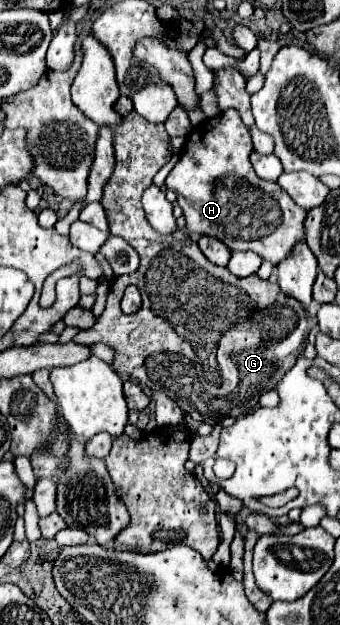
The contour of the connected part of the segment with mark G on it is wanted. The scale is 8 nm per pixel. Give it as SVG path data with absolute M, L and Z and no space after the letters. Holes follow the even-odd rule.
M132 111L132 113L128 113L128 115L122 119L120 125L112 127L112 131L114 131L114 157L116 157L116 165L114 165L112 177L110 177L110 179L106 181L106 185L104 185L102 207L104 207L106 217L108 217L108 223L110 223L110 233L122 237L126 243L130 243L130 245L138 251L138 255L140 255L140 271L136 271L134 275L116 277L116 279L112 281L110 293L108 293L108 303L106 303L104 313L98 317L98 321L94 323L92 329L80 331L80 333L74 337L74 341L76 341L76 343L84 343L84 345L90 345L90 343L106 343L106 345L112 345L114 351L118 353L116 359L114 359L114 371L130 375L132 379L136 379L138 383L142 383L142 385L148 387L148 389L164 391L164 393L166 393L170 399L174 399L174 401L180 405L180 409L182 409L186 415L190 415L194 421L202 421L202 423L216 425L216 423L220 423L220 421L226 419L226 417L240 417L240 415L244 415L244 413L256 409L256 407L258 407L260 395L266 393L266 391L276 389L276 385L278 385L280 379L286 375L286 371L290 371L290 369L294 367L296 359L302 355L302 351L304 351L304 347L306 347L306 337L308 337L308 313L304 311L304 307L300 305L300 301L296 301L294 297L284 295L276 283L264 281L264 279L260 279L258 275L240 279L240 277L232 275L226 267L218 267L218 265L210 263L210 261L202 255L202 251L198 249L198 245L196 245L188 235L184 235L182 231L176 231L176 233L166 235L166 237L164 237L164 235L156 235L156 231L152 231L150 223L146 221L146 215L144 215L144 209L142 209L142 195L144 190L152 183L152 177L170 161L170 155L168 155L168 141L170 141L170 137L168 137L168 133L166 133L166 127L164 127L162 123L150 123L150 121L146 121L144 117L140 117L140 115L136 115L136 113ZM128 285L136 285L136 287L140 289L140 293L142 293L142 307L140 307L140 311L136 311L136 313L132 313L132 315L124 315L122 309L120 309L120 299L122 299L124 289L126 289Z

